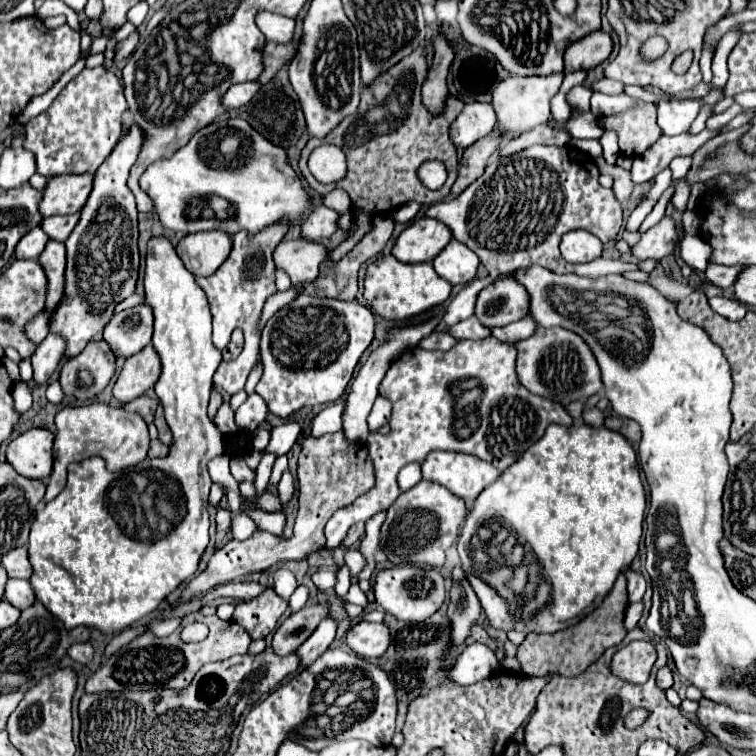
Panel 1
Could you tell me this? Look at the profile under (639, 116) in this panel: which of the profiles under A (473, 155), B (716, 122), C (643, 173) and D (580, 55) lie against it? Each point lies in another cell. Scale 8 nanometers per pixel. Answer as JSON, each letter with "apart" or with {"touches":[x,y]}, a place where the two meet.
{"A":"apart","B":"apart","C":{"touches":[649,147]},"D":"apart"}

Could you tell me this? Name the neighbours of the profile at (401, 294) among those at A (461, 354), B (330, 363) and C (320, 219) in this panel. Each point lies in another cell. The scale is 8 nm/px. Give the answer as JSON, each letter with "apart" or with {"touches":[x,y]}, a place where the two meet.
{"A":"apart","B":{"touches":[368,307]},"C":"apart"}

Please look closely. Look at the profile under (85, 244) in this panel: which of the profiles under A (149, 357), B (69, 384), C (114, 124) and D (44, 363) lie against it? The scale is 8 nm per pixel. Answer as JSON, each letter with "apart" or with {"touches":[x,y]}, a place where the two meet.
{"A":"apart","B":{"touches":[81,351]},"C":{"touches":[109,153]},"D":{"touches":[63,338]}}

